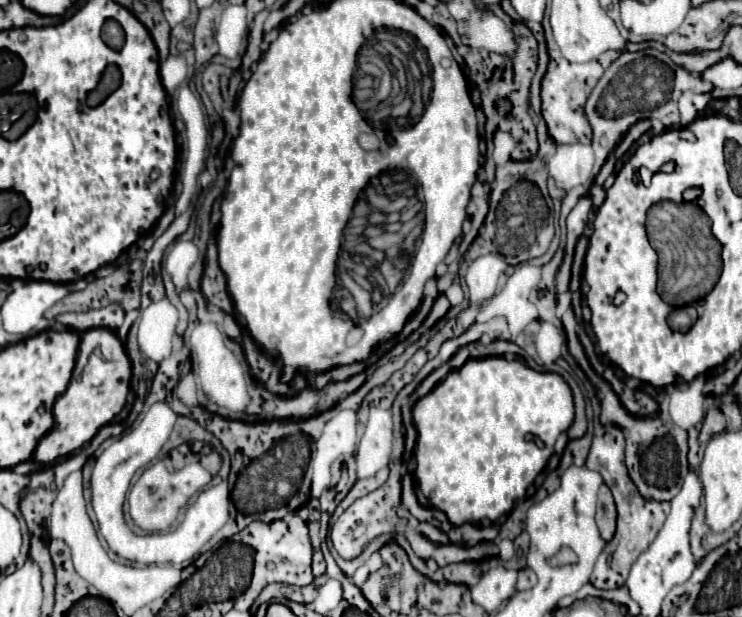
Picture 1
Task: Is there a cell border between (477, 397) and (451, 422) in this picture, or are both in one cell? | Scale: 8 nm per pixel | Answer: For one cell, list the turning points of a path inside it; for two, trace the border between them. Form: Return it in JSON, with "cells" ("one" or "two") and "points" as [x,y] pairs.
{"cells":"one","points":[[462,410]]}

